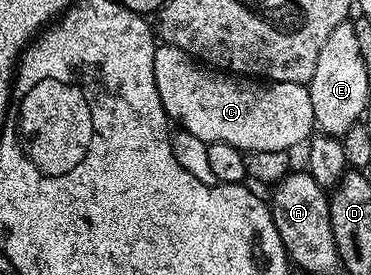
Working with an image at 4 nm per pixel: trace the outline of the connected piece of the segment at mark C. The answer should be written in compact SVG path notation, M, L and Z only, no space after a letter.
M157 44L154 51L154 83L158 87L158 99L173 122L181 130L196 135L204 142L230 143L248 152L292 151L295 145L302 146L316 129L314 103L310 103L307 85L293 81L269 81L253 79L247 75L233 75L213 69L173 45Z

